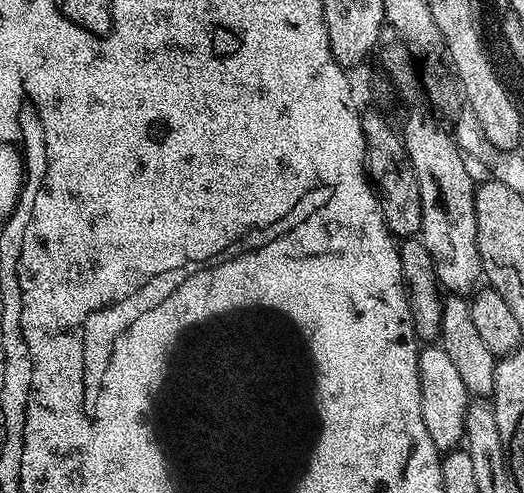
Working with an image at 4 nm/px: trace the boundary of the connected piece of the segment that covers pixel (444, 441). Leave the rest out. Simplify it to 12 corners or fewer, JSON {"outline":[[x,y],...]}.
{"outline":[[438,344],[419,351],[421,419],[440,451],[464,444],[469,394]]}

